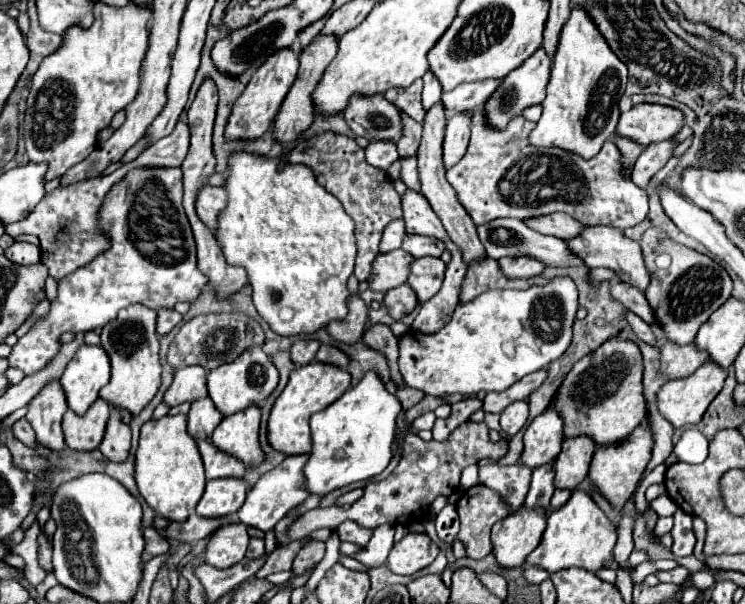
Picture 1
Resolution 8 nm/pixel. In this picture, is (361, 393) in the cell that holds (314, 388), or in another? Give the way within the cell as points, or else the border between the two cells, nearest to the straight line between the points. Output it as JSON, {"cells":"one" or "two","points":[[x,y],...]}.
{"cells":"two","points":[[308,455],[309,451],[312,450],[309,427],[312,414],[331,406],[351,386]]}

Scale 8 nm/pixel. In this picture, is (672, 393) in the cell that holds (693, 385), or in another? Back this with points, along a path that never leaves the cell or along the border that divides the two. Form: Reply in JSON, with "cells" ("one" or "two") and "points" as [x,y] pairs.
{"cells":"one","points":[[675,395]]}

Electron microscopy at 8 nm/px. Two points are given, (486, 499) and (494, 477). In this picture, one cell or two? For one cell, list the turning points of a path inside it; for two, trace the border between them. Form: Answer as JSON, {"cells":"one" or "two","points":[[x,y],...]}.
{"cells":"two","points":[[479,483],[488,486],[488,488],[500,494],[508,503],[511,511]]}

